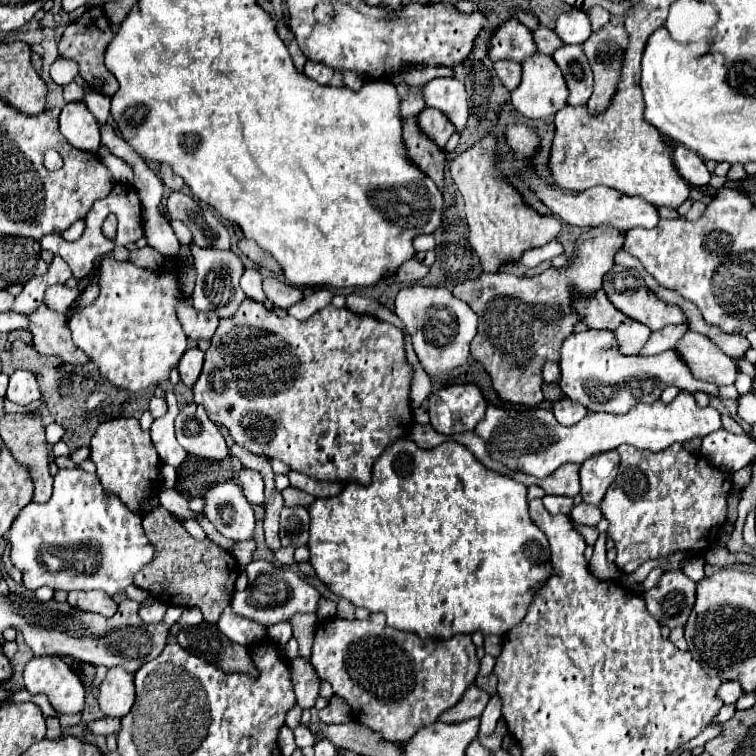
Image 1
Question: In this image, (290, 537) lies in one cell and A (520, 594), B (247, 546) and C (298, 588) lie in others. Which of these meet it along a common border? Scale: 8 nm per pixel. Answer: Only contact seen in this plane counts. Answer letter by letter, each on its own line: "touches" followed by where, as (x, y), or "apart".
A: touches (309, 525)
B: apart
C: apart

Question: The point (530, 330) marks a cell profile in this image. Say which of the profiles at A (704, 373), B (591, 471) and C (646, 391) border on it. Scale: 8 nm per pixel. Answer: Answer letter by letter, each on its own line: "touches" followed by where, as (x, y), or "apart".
A: apart
B: apart
C: touches (561, 346)

